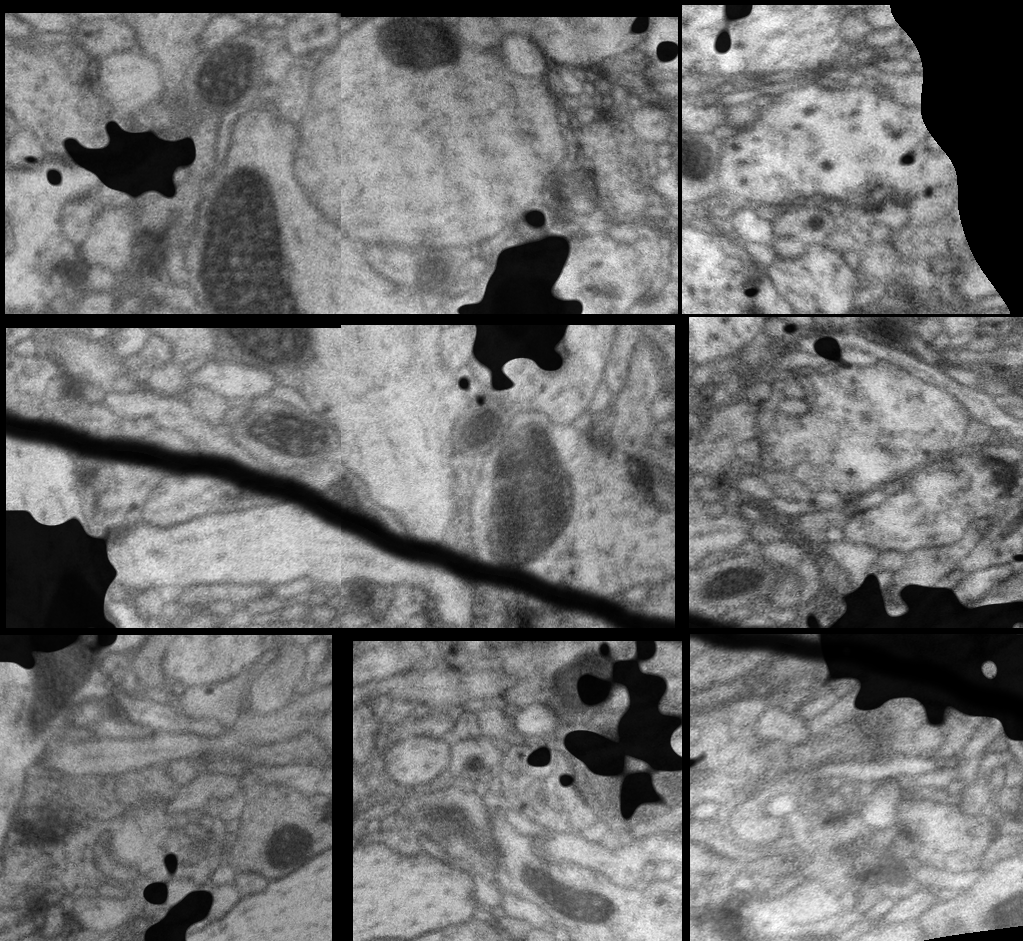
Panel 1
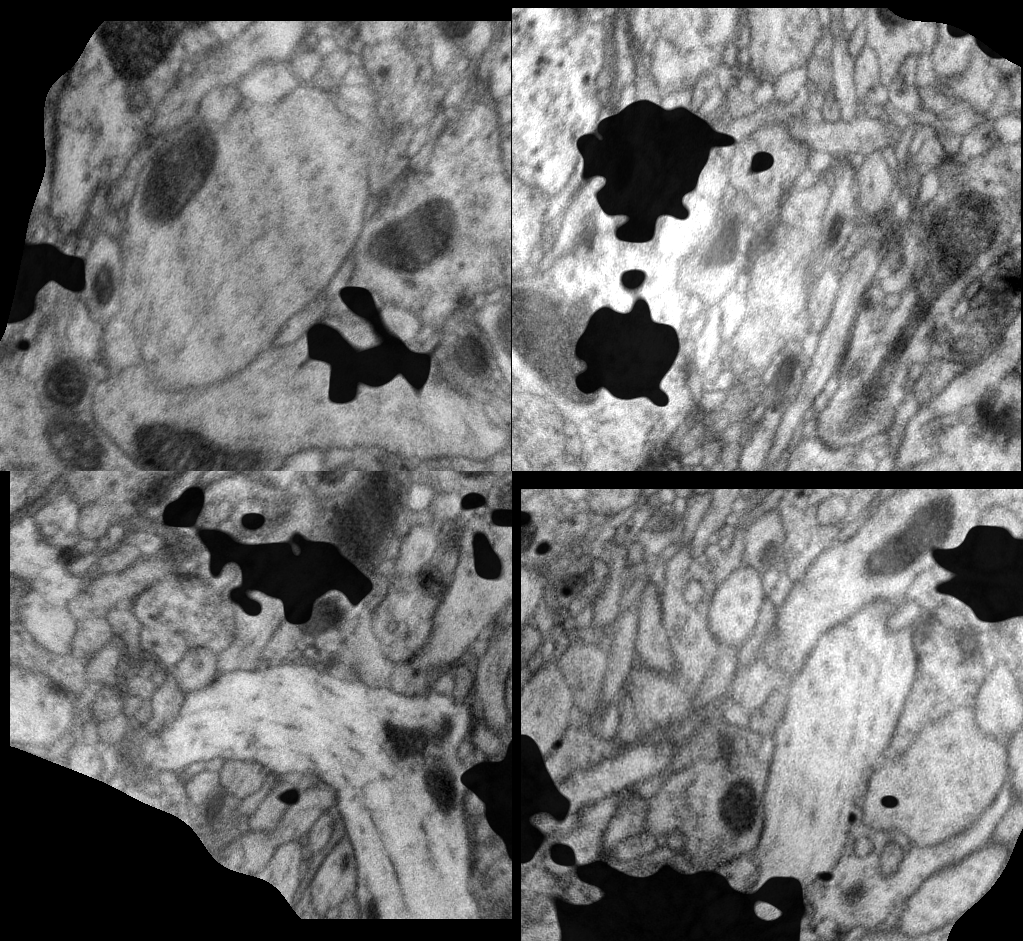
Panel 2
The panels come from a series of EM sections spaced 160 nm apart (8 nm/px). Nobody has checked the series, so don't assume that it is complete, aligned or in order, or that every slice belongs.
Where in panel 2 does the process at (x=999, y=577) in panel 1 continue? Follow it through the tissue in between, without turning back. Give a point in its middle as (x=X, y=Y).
(x=866, y=67)

